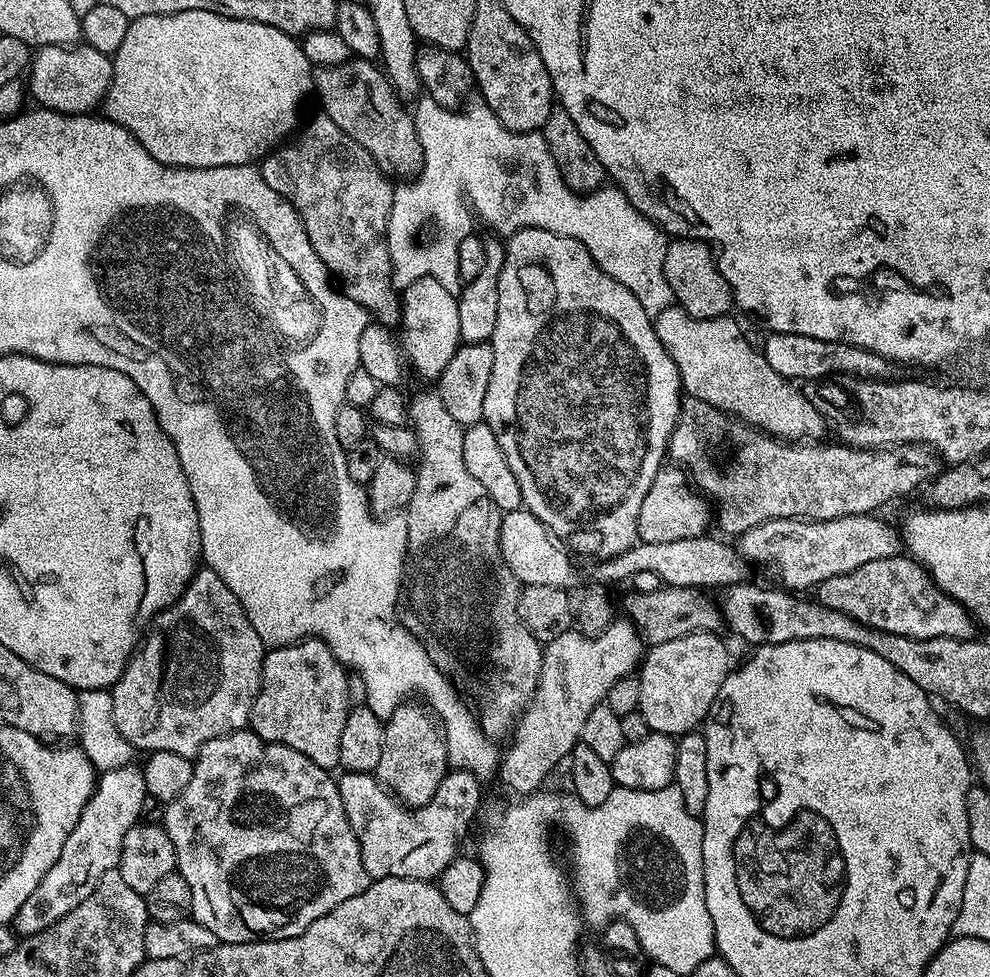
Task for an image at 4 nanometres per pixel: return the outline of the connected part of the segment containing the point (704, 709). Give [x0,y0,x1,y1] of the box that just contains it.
[638,632,730,738]

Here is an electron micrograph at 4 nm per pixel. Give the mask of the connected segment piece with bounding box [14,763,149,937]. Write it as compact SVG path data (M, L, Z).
M130 763L118 766L118 770L99 773L92 797L86 802L74 830L70 830L70 838L66 838L58 862L46 870L46 878L42 878L38 890L34 890L34 894L22 902L22 910L18 910L14 928L21 937L33 936L54 926L54 922L70 914L78 902L86 902L86 898L94 894L98 882L102 882L102 874L119 865L122 838L126 838L126 830L141 819L147 799L143 767Z

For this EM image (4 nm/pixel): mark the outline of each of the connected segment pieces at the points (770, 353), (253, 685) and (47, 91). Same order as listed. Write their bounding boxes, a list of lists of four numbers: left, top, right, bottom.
[[763,332,886,382],[110,567,266,758],[27,46,112,116]]

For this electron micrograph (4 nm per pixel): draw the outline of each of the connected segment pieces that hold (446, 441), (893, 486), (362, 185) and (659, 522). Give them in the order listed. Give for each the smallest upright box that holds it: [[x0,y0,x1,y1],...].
[[400,394,544,742],[669,395,938,534],[259,114,402,326],[636,466,710,543]]

